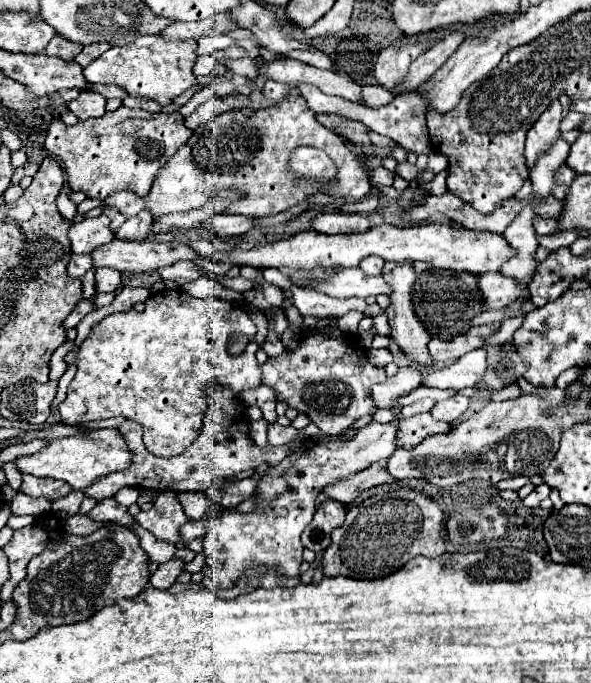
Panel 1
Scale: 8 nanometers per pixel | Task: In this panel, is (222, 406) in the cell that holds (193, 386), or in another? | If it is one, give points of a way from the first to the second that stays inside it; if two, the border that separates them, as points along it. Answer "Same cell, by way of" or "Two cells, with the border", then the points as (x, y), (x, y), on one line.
Two cells, with the border (188, 449), (202, 429), (202, 420), (207, 406), (206, 390), (210, 388), (210, 384), (217, 384)

